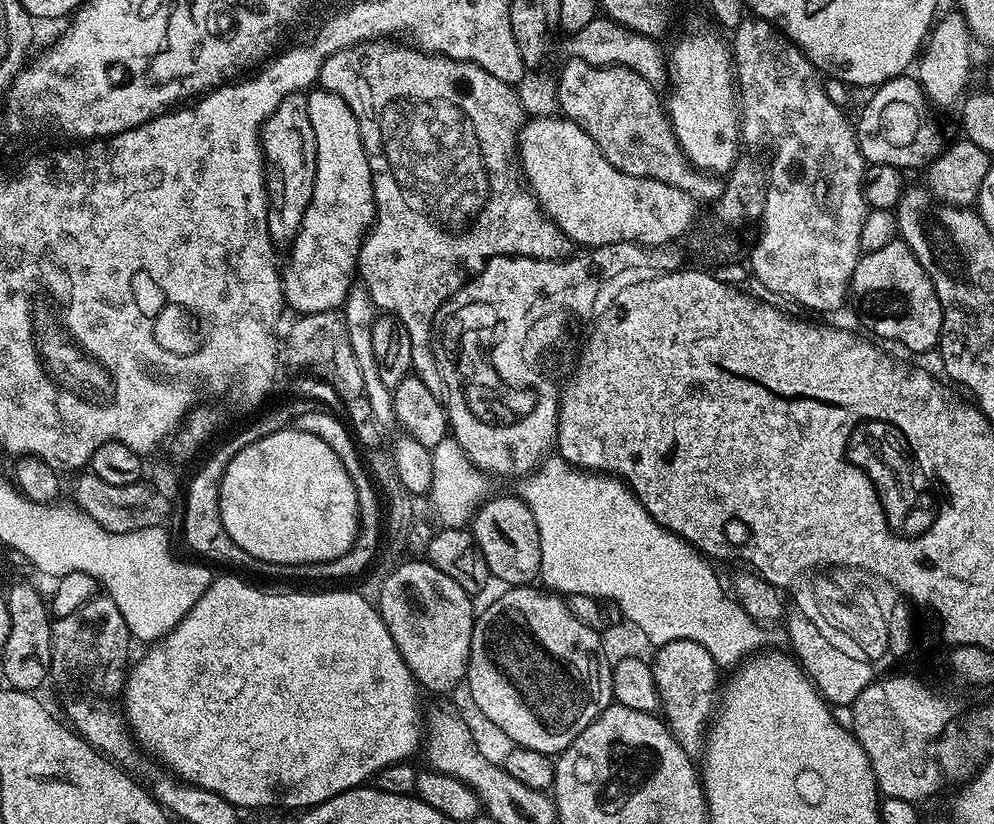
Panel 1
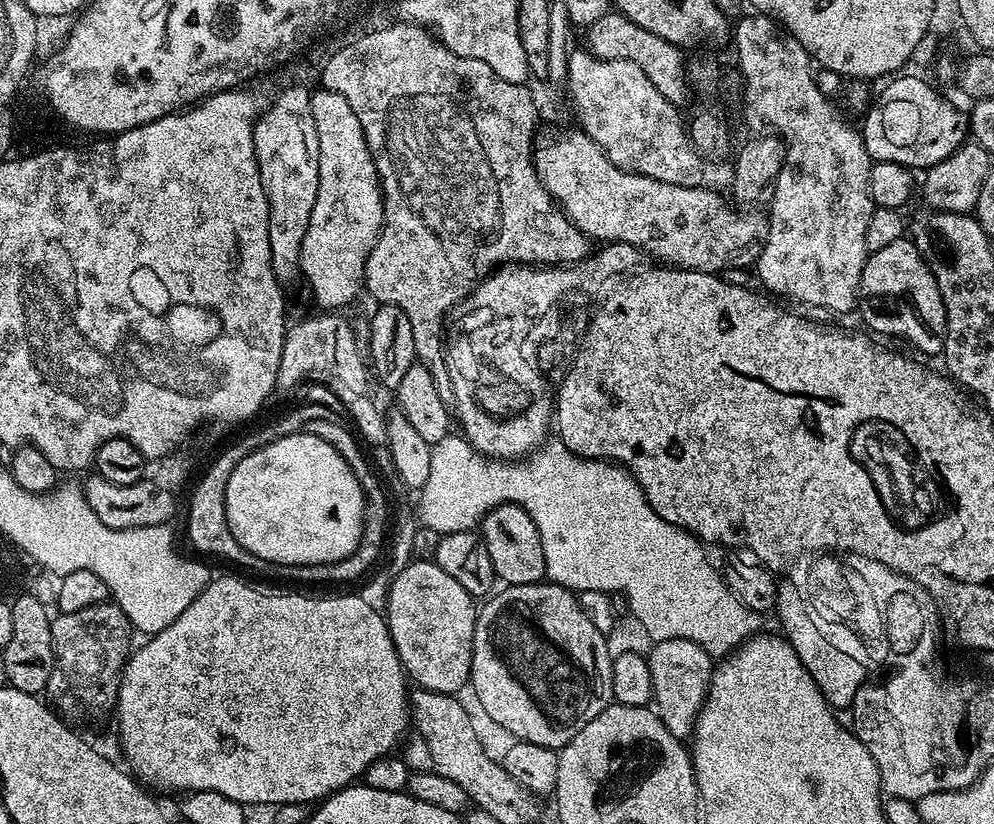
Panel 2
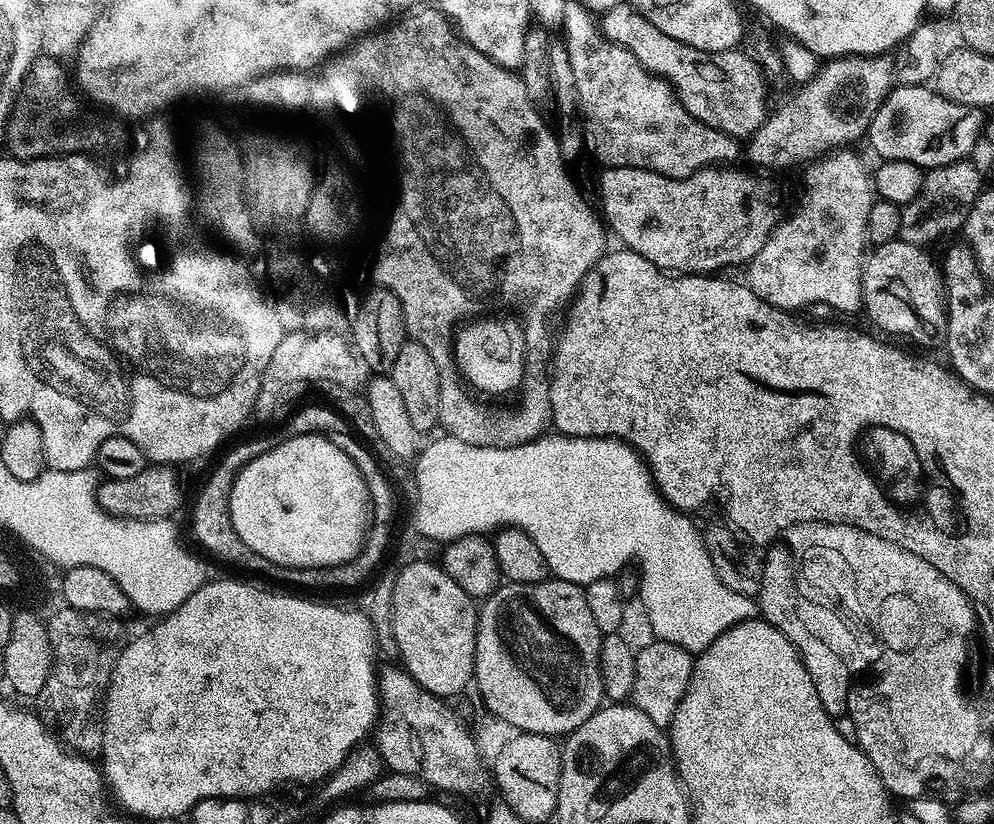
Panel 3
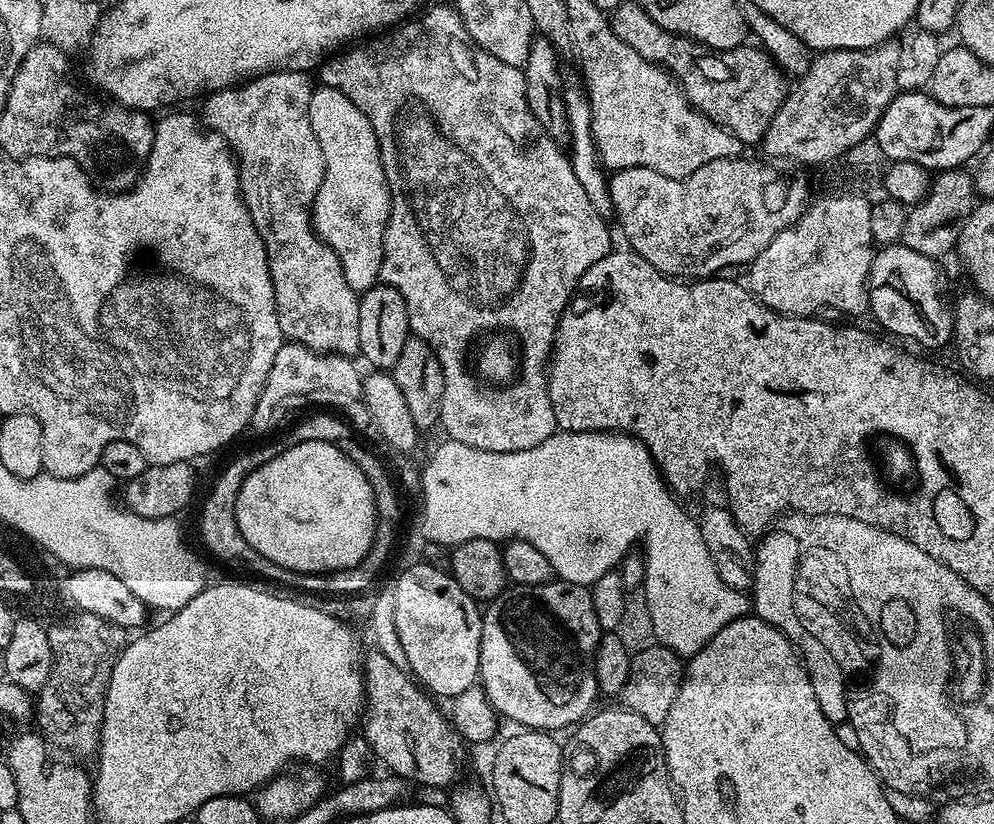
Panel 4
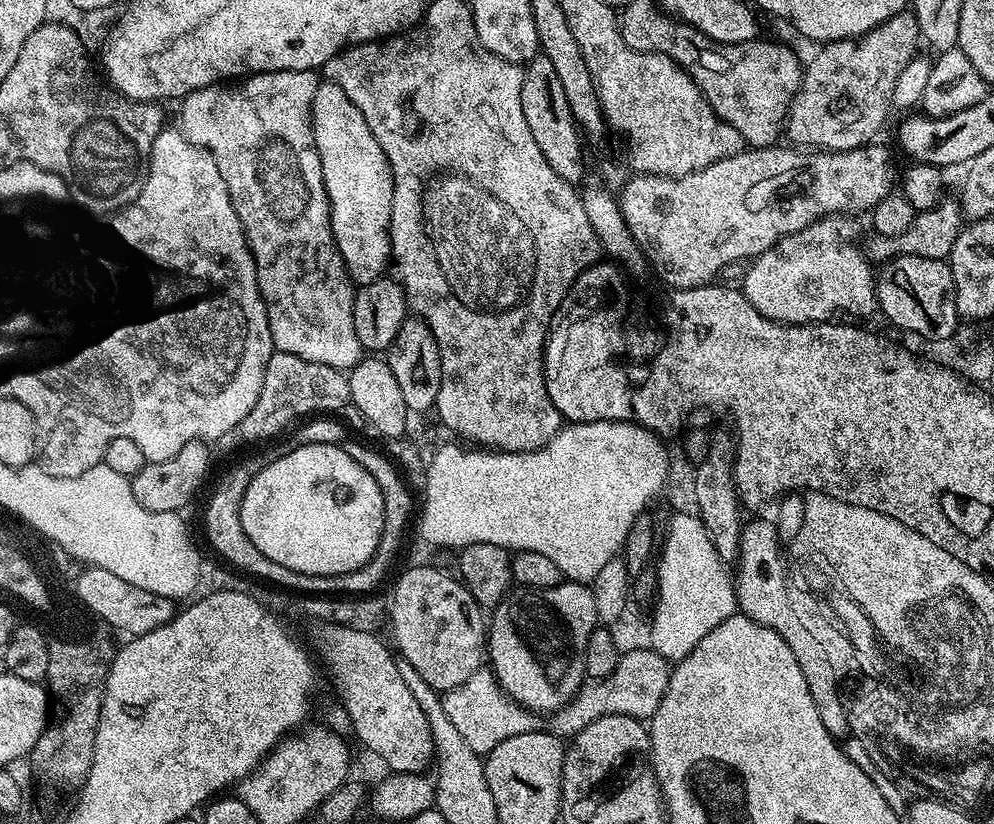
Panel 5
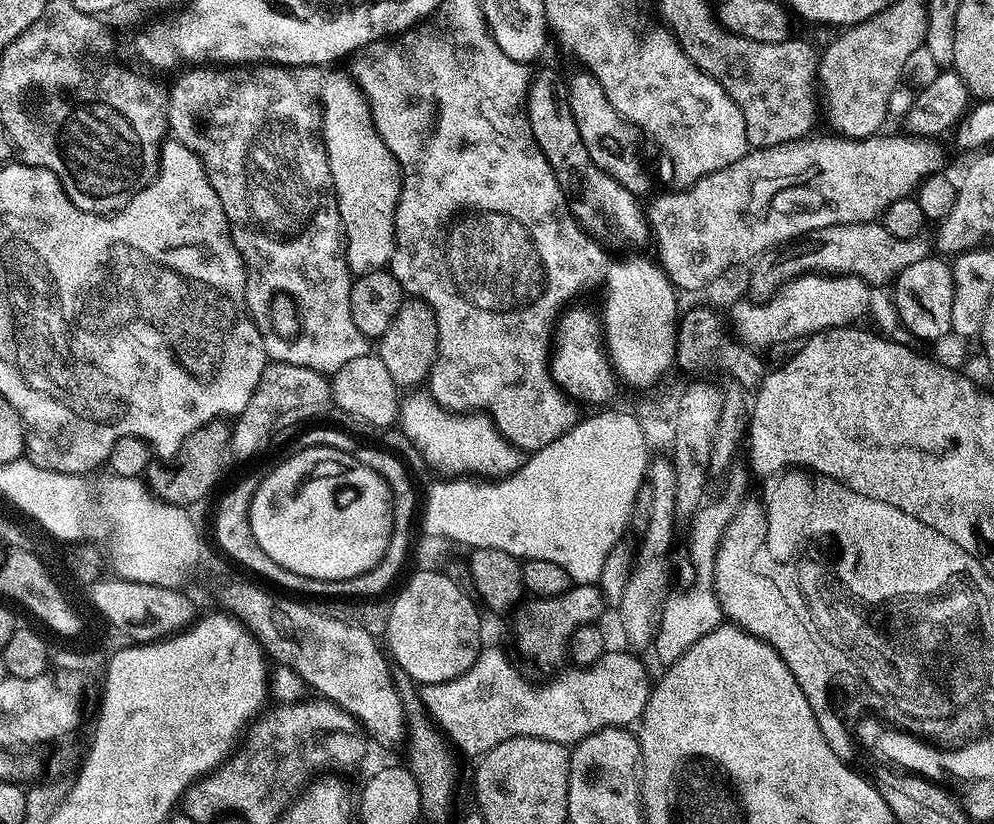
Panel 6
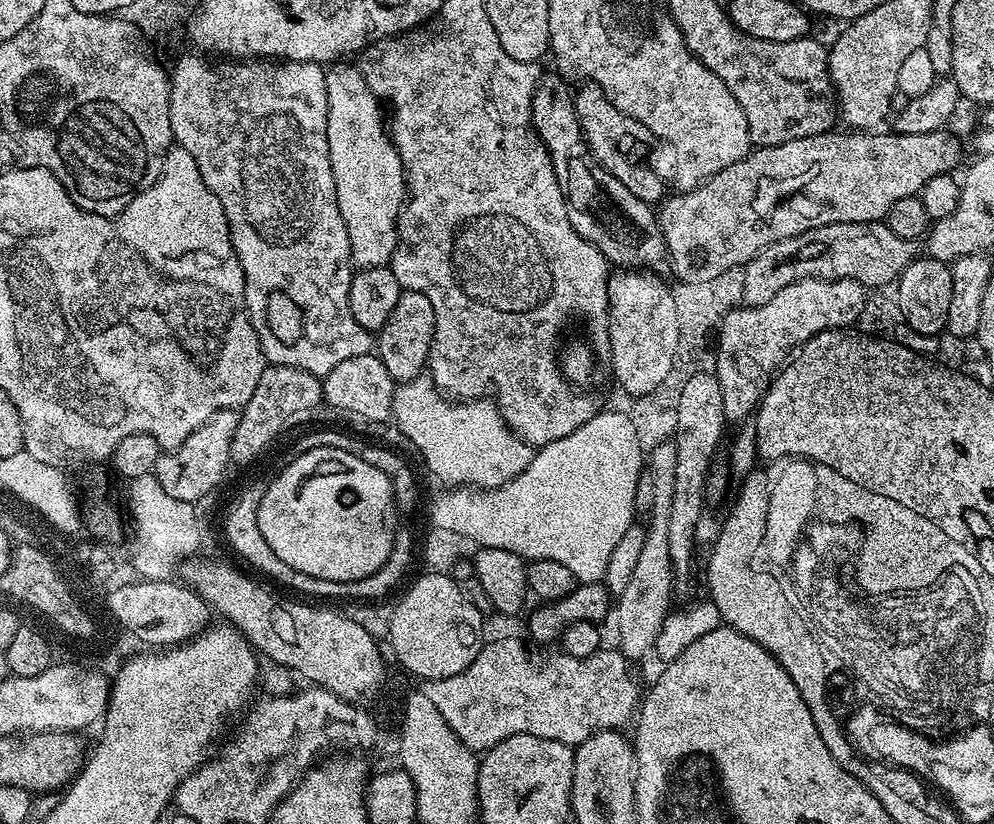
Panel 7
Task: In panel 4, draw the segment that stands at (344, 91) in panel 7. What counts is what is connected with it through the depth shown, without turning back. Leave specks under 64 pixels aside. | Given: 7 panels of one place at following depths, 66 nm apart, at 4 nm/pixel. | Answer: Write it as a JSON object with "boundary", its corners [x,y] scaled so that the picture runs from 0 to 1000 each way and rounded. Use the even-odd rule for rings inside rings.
{"boundary":[[[322,104],[315,110],[310,142],[326,193],[326,218],[316,249],[316,275],[323,291],[340,308],[352,352],[364,357],[382,340],[386,285],[393,260],[393,231],[382,195],[381,175],[369,140],[338,107]]]}

